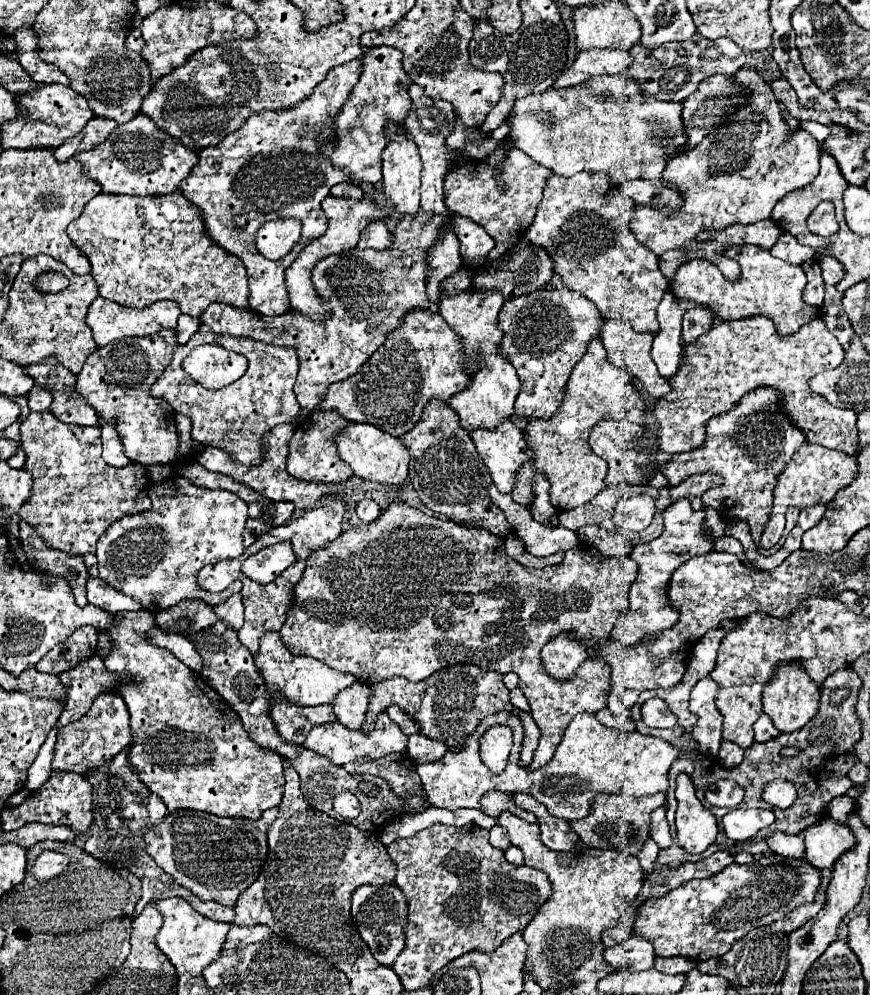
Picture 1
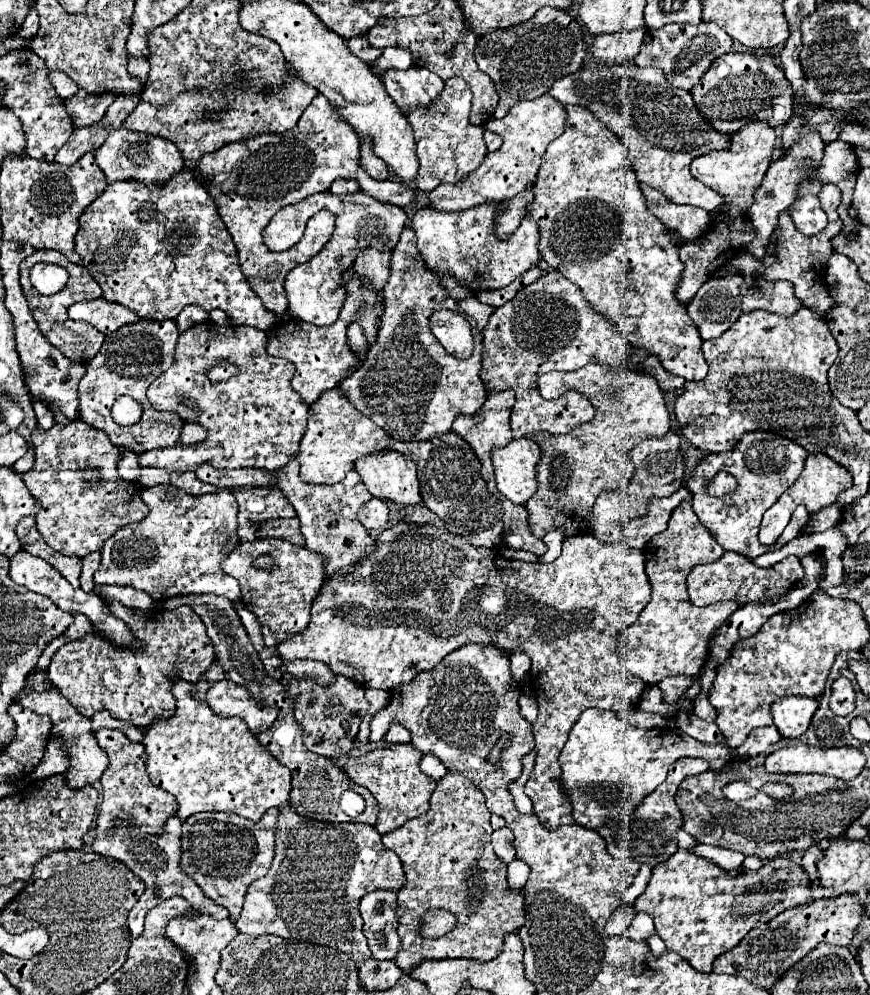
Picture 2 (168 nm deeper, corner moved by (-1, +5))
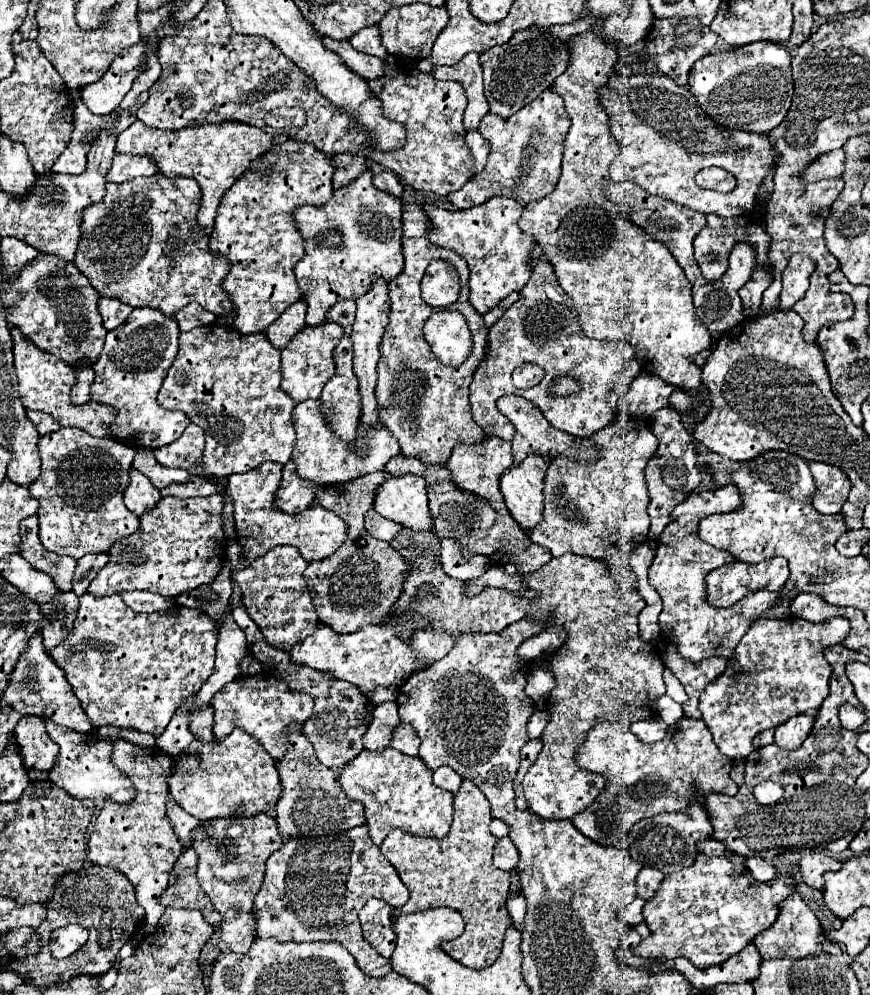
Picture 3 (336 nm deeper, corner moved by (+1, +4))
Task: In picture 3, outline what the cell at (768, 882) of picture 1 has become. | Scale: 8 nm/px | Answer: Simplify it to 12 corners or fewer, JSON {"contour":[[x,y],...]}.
{"contour":[[698,853],[642,913],[642,957],[722,963],[796,891]]}

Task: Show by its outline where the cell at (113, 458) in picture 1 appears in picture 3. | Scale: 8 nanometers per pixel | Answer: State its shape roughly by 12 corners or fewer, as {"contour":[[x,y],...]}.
{"contour":[[130,469],[126,507],[142,515],[160,491],[140,471]]}

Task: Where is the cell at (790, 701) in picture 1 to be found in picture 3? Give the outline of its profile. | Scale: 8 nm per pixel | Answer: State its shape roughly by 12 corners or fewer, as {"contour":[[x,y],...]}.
{"contour":[[798,713],[776,727],[776,743],[786,751],[800,747],[814,717]]}

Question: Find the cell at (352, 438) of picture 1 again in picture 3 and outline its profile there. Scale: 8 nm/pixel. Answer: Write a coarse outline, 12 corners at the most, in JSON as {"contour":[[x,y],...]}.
{"contour":[[390,475],[374,509],[400,525],[432,529],[426,481]]}

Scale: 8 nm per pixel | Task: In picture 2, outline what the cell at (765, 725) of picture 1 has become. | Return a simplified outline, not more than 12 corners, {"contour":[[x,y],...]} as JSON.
{"contour":[[774,726],[754,730],[736,758],[754,758],[780,740]]}

